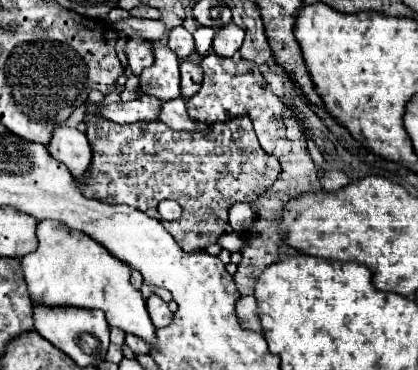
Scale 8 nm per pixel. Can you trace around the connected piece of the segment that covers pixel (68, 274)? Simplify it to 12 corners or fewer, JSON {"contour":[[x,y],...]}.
{"contour":[[55,220],[20,259],[32,303],[102,309],[156,347],[130,269]]}

